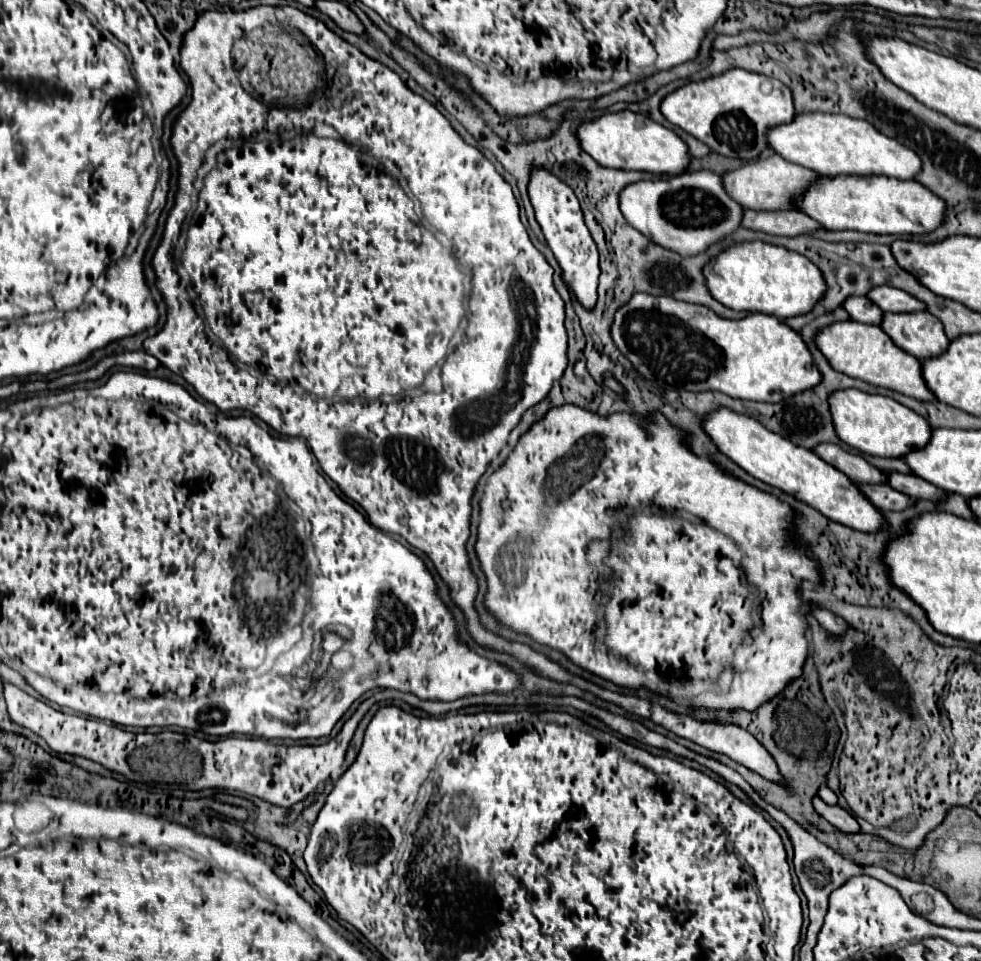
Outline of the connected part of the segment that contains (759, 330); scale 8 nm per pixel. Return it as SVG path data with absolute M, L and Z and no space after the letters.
M641 292L615 312L611 338L643 378L665 390L719 390L741 400L781 402L821 380L799 332L767 314L727 320L707 306Z

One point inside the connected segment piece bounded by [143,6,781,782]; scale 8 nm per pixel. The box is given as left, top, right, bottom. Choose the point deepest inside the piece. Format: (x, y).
(365, 294)

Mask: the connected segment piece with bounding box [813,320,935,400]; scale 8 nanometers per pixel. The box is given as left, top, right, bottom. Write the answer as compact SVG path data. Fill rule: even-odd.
M853 320L833 322L825 326L823 330L819 330L819 334L815 334L813 340L815 340L815 346L823 350L823 356L827 358L827 362L831 362L831 366L835 366L835 370L839 370L841 374L859 378L863 382L869 382L881 388L903 392L905 396L911 396L917 400L935 398L921 378L921 362L915 356L897 348L893 340L879 326L861 324Z

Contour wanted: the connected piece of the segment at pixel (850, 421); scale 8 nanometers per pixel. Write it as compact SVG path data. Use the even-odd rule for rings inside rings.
M855 388L837 390L829 396L829 410L831 410L831 418L835 422L835 432L839 434L839 438L845 444L865 454L885 456L885 458L903 458L907 452L923 448L931 436L931 426L923 416L915 414L907 406L887 396L867 394ZM885 452L897 452L897 454L885 454Z

